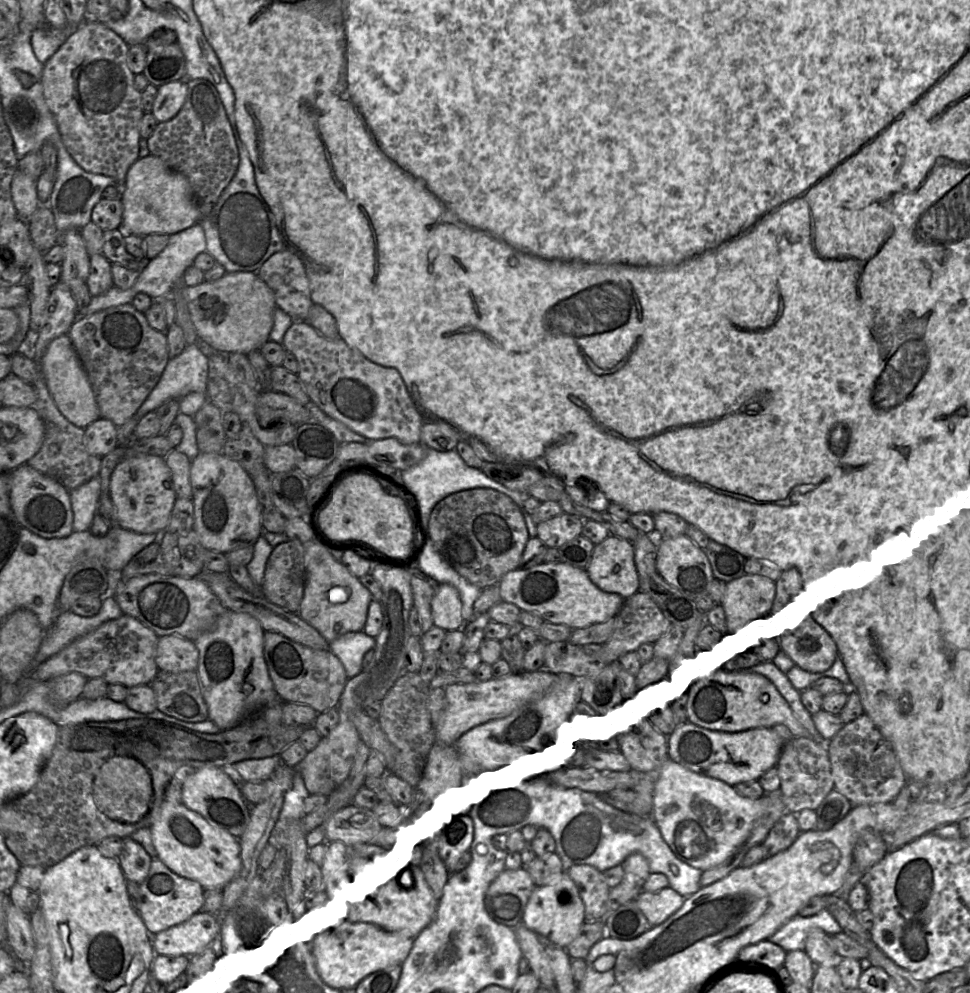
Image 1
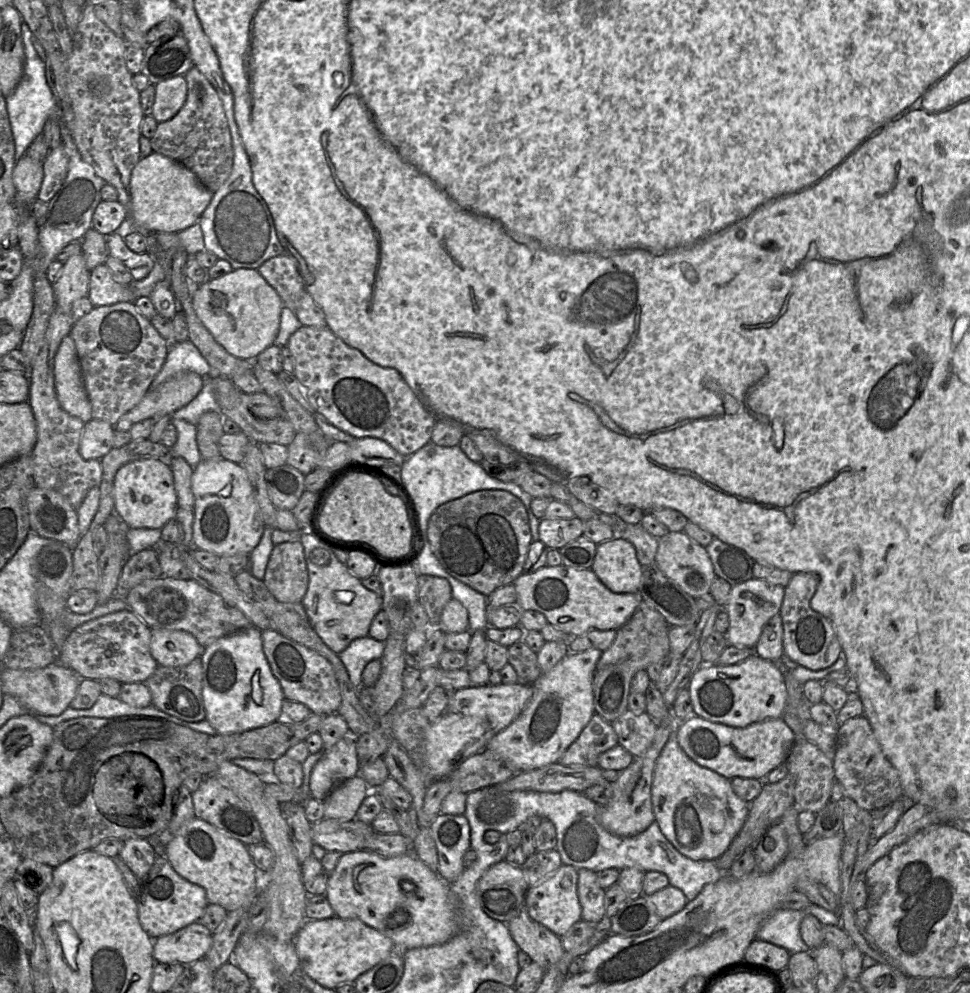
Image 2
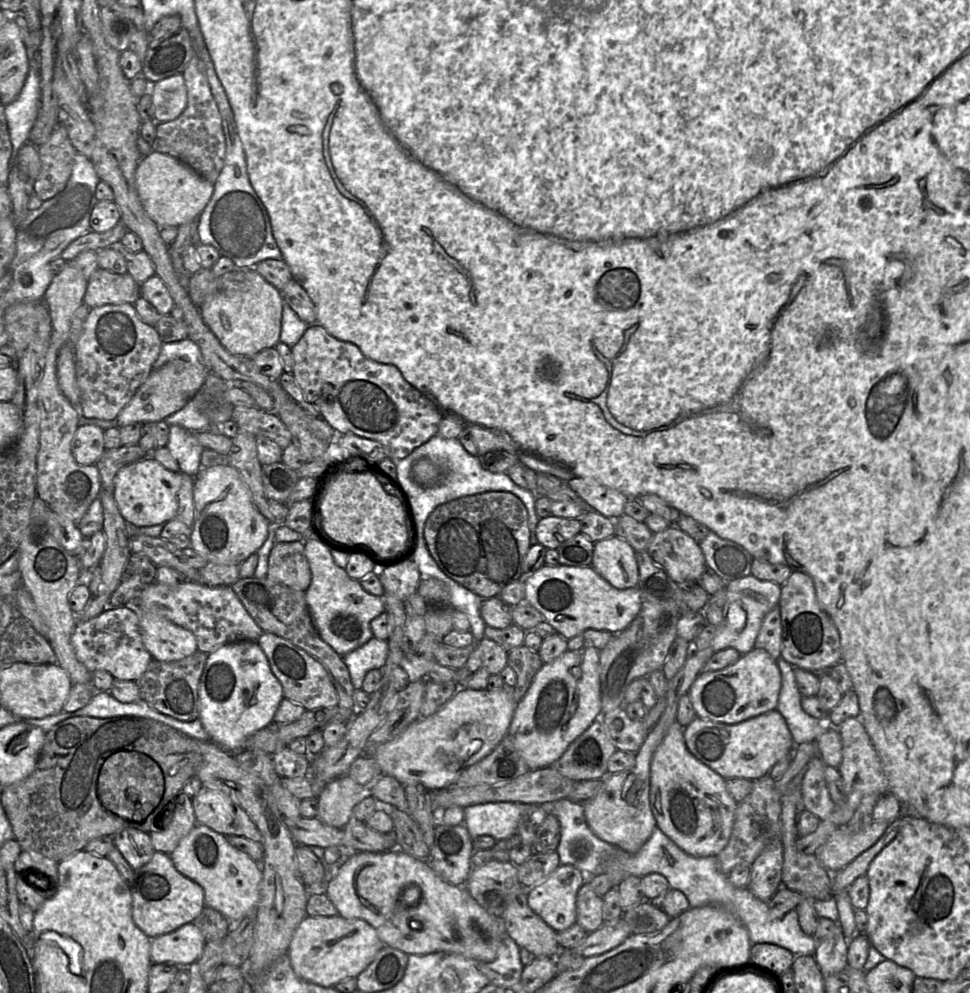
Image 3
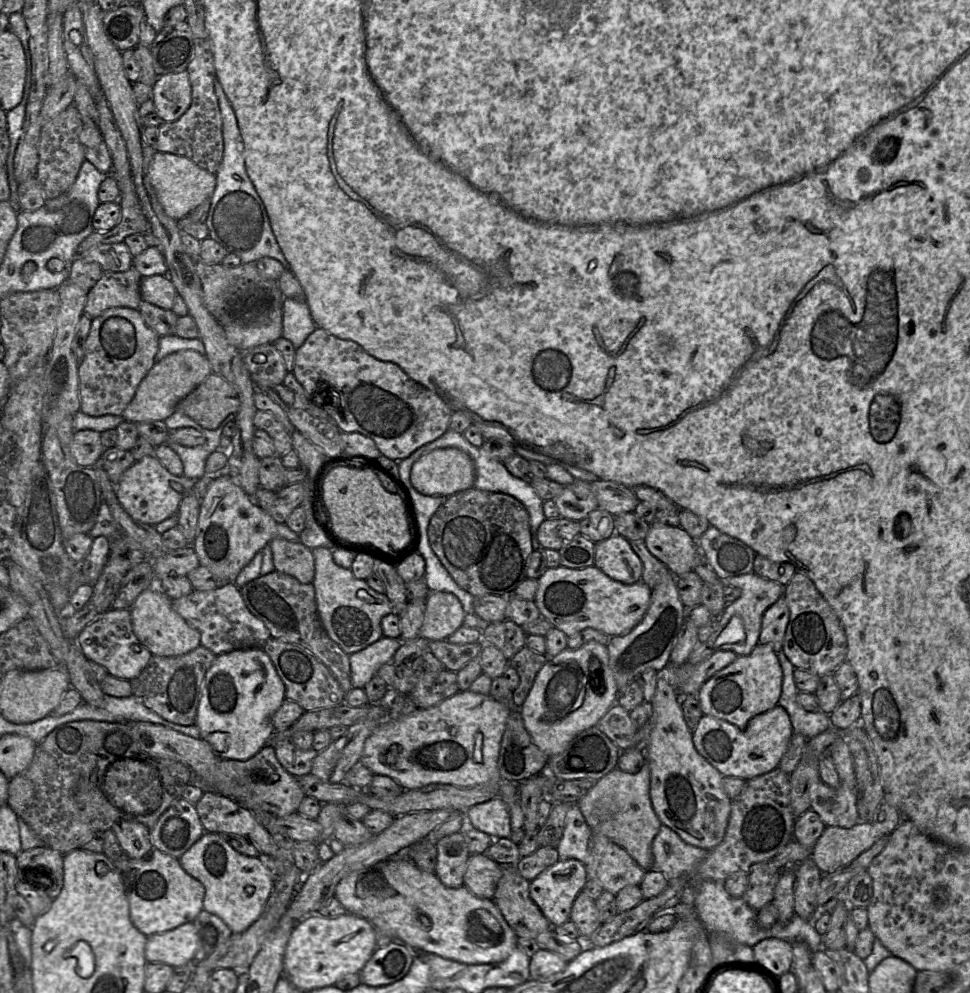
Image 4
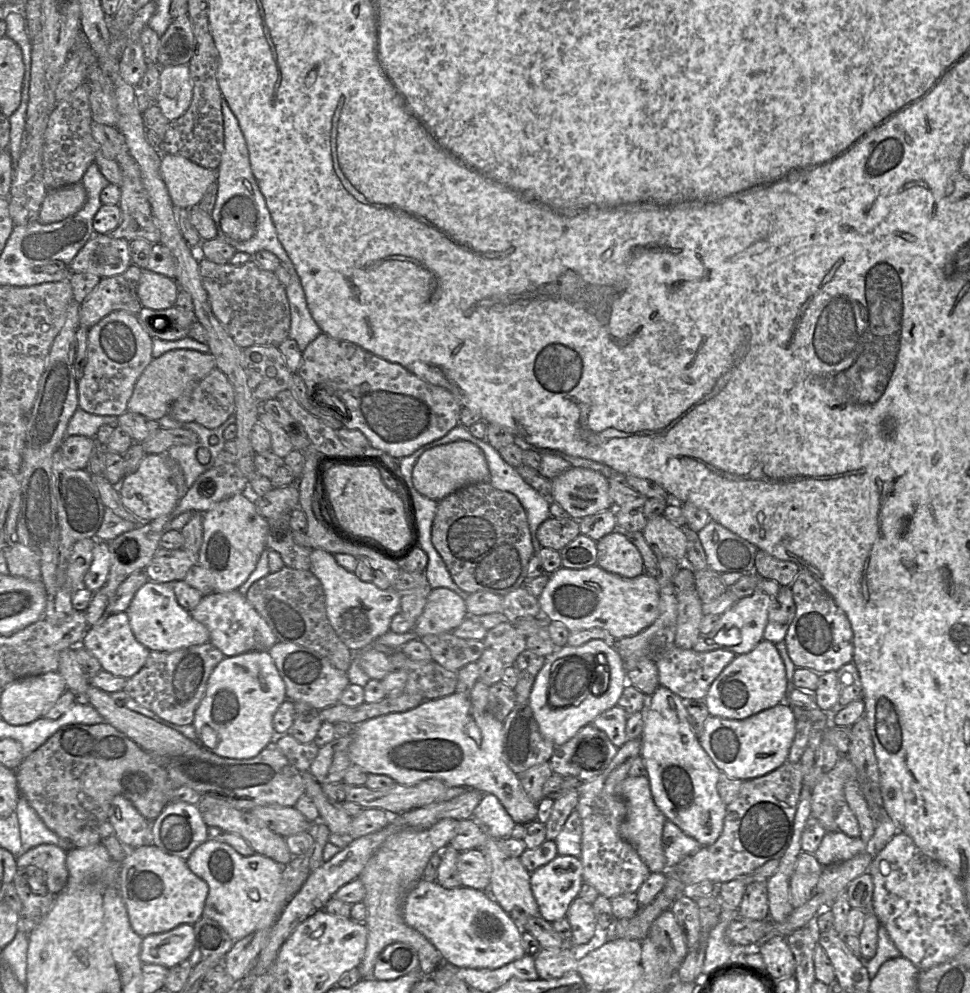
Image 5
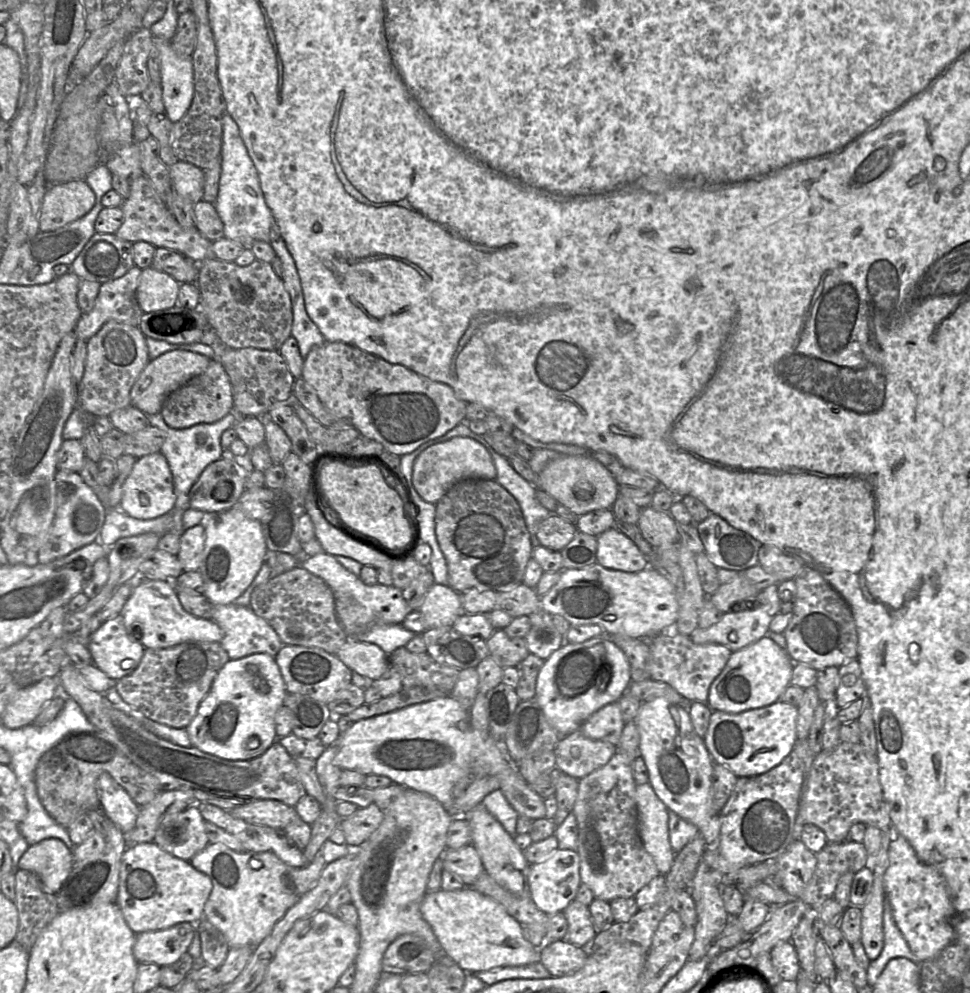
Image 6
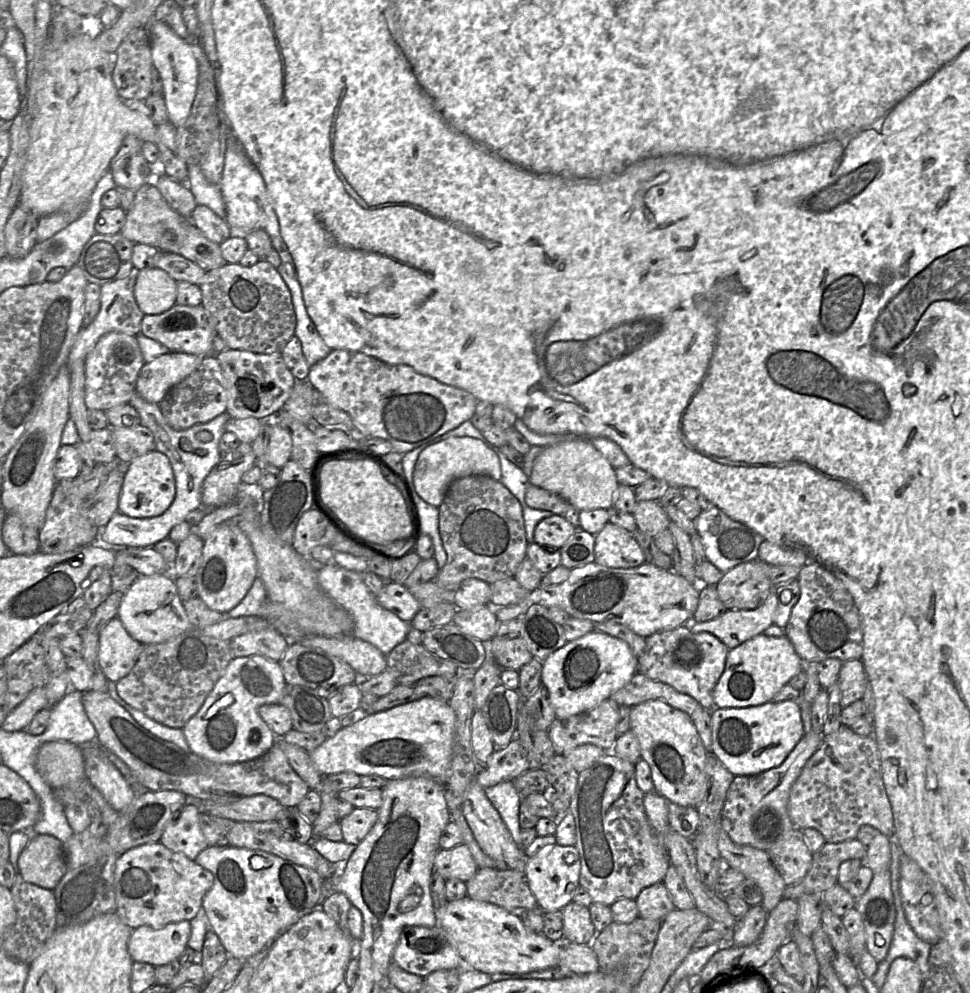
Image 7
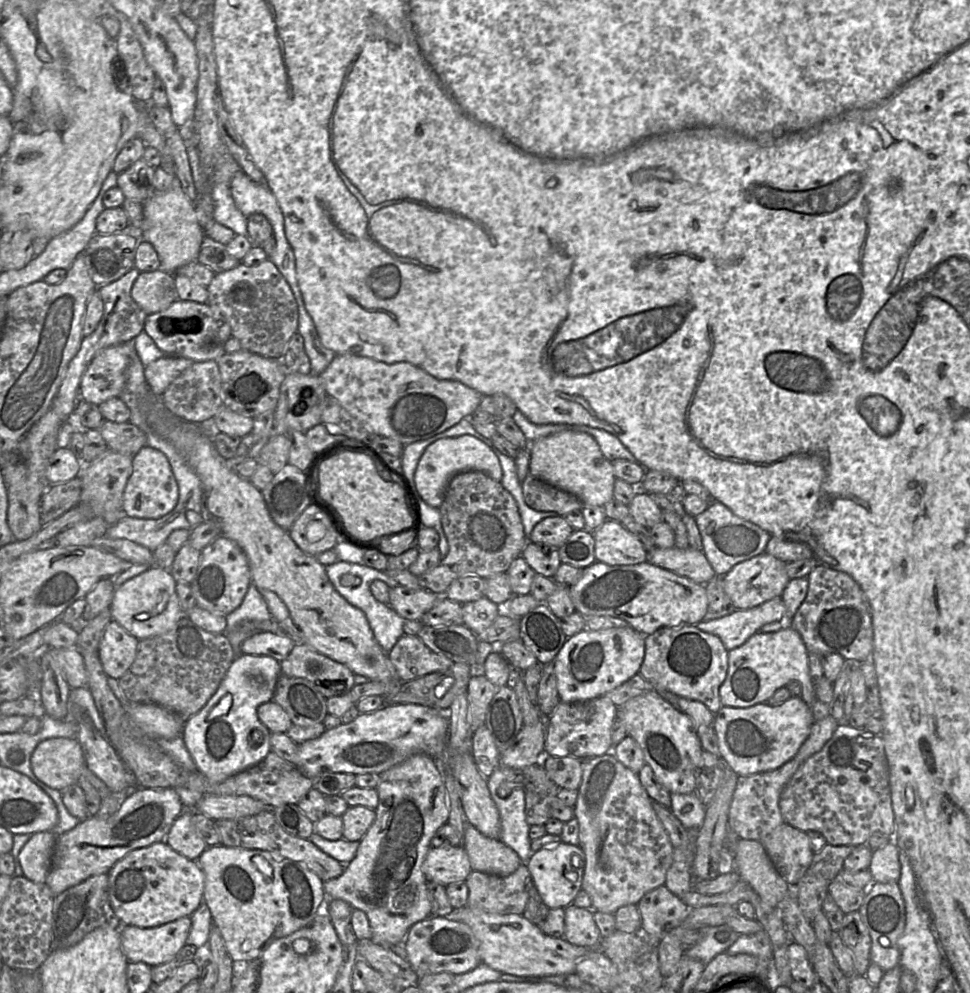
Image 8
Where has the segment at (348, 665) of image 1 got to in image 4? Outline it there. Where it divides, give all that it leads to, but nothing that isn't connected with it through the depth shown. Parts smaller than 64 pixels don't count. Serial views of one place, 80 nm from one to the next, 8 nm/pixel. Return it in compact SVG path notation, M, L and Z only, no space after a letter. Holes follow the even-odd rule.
M383 636L366 648L349 656L353 688L364 688L379 668L391 663L402 644L401 639Z

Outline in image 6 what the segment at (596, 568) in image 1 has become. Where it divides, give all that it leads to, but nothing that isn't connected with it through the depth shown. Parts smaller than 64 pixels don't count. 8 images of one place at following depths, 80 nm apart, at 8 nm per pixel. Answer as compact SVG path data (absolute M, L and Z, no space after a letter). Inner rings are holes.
M612 527L597 536L596 561L607 569L639 572L648 566L648 558L626 535Z

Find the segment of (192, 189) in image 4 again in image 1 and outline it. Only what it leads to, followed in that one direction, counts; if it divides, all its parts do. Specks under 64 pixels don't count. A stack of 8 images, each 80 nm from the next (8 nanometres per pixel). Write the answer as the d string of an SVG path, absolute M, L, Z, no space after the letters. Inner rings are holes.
M149 154L138 158L126 174L123 192L121 228L130 234L172 235L201 220L201 213L187 177L171 170L159 157Z

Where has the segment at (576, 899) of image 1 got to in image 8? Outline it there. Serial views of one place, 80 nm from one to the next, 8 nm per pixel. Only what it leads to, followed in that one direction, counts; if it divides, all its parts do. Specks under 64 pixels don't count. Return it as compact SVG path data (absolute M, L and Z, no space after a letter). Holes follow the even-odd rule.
M559 842L557 845L534 852L525 864L531 875L533 886L549 909L564 909L571 905L582 889L585 854L579 845Z

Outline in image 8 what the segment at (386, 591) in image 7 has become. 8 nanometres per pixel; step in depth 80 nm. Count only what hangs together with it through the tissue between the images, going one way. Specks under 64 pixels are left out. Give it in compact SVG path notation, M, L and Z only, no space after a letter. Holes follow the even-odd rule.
M402 585L390 588L389 604L405 620L421 620L441 596L426 589L412 589Z

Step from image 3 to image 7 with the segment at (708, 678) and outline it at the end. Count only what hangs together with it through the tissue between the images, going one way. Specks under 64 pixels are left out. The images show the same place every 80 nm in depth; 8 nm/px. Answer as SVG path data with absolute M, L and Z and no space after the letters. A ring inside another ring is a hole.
M759 634L729 650L724 672L713 690L715 708L745 708L770 702L804 669L804 664L786 635Z

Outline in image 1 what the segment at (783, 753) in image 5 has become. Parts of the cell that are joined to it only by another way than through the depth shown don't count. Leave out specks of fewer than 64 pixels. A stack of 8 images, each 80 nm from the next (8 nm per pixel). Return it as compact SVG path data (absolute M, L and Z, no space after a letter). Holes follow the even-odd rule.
M679 718L668 734L667 747L668 758L672 761L696 773L735 786L740 782L758 780L768 769L775 767L783 741L772 727L722 732Z

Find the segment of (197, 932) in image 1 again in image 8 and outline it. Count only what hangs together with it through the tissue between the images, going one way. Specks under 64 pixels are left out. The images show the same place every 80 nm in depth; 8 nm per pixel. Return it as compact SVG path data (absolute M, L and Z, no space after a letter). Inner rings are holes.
M181 917L155 928L122 926L121 947L129 962L156 967L171 961L186 945L191 919Z

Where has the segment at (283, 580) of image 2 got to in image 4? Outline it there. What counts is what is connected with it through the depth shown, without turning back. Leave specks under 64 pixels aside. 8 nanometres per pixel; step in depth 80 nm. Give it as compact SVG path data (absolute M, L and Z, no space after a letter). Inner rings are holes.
M275 537L270 541L275 570L296 578L303 584L312 583L315 575L312 549L300 541Z

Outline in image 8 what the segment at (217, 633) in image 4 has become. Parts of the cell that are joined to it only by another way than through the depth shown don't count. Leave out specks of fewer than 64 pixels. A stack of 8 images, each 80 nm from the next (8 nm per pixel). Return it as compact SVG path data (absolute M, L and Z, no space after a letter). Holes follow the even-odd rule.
M258 631L251 634L240 646L242 654L266 655L277 661L283 661L295 646L295 640L289 635L270 631Z

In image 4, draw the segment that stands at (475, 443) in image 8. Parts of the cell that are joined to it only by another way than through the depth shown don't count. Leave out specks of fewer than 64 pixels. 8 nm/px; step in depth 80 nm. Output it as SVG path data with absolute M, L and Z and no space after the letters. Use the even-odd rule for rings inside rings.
M453 447L424 454L413 464L410 473L414 488L428 496L449 497L472 488L475 477L471 457Z

